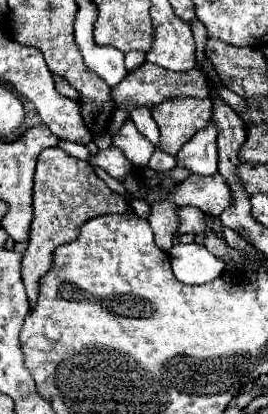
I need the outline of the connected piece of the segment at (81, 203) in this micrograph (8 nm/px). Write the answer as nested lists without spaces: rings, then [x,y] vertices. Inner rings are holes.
[[[60,147],[42,151],[34,175],[34,221],[30,227],[26,253],[22,257],[22,281],[26,285],[26,295],[32,307],[36,307],[40,277],[48,273],[48,267],[52,267],[54,249],[58,245],[74,241],[80,233],[80,225],[88,219],[124,211],[128,211],[126,199],[114,193],[86,161],[64,153]]]

